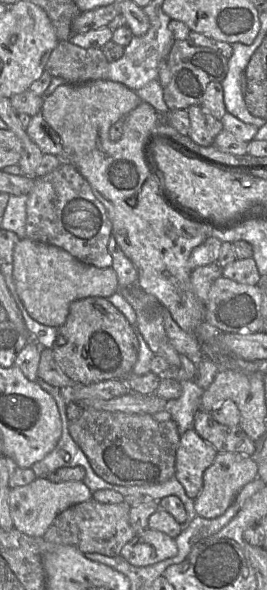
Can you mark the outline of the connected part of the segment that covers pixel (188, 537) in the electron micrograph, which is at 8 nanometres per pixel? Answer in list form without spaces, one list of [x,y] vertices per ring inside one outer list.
[[[233,502],[224,513],[216,518],[206,519],[197,515],[187,526],[183,527],[180,534],[174,538],[177,554],[174,557],[156,564],[163,564],[163,567],[167,568],[171,564],[182,562],[195,543],[217,533],[234,517],[240,508],[240,505]]]

